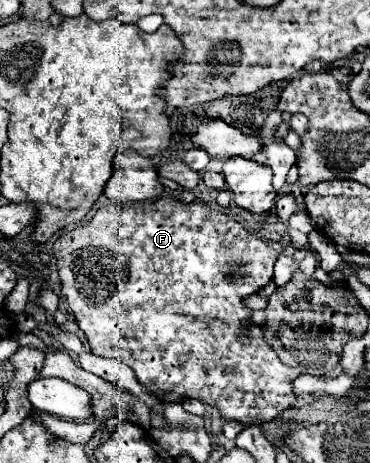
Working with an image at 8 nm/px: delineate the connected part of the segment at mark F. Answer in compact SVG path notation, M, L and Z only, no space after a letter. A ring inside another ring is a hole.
M162 197L158 201L146 201L146 203L130 203L124 207L120 207L120 203L110 203L102 209L98 209L90 221L78 225L72 231L62 233L54 241L52 251L56 255L58 275L60 275L60 283L62 283L62 297L66 299L70 311L74 313L78 327L86 333L92 353L98 357L112 357L112 359L126 363L134 371L138 383L144 385L152 395L156 395L160 403L180 403L184 399L200 399L200 401L216 407L224 419L234 419L244 425L272 421L280 411L290 409L294 405L296 393L292 389L292 381L300 375L300 369L284 365L278 359L278 355L274 353L274 349L264 341L262 335L252 335L252 343L248 343L248 345L238 341L240 329L252 325L252 311L246 309L242 305L242 301L246 297L258 293L264 285L268 285L272 281L272 269L278 259L278 251L274 247L270 247L266 241L262 241L260 237L248 233L240 223L230 219L226 213L218 211L216 207L212 207L208 203L196 203L196 201L182 203L176 197ZM232 265L242 267L242 273L238 277L232 277Z

